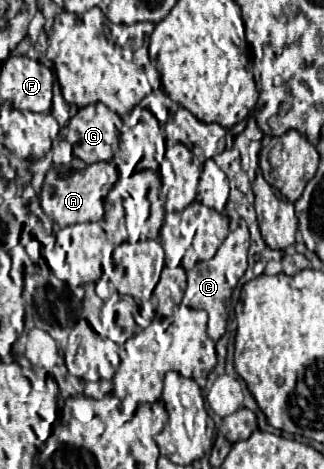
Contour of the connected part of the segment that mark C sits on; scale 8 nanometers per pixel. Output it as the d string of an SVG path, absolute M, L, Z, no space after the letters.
M244 219L230 221L230 233L224 245L210 261L198 263L194 269L187 272L187 288L184 292L182 304L190 305L194 309L204 309L208 313L208 335L212 341L218 341L226 333L226 321L231 310L231 297L238 279L246 273L248 267L248 247L250 247L250 233Z

